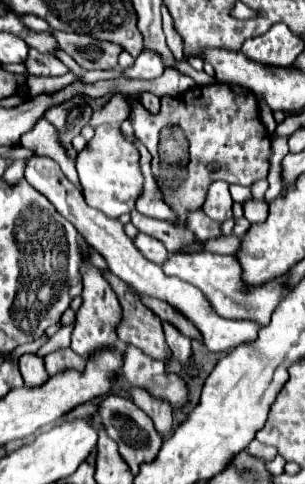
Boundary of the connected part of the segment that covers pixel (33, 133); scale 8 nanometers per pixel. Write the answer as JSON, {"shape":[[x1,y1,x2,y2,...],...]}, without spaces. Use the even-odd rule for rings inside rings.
{"shape":[[44,116,34,124,34,128,32,128,26,136,22,136,20,144,22,144,24,148,34,150,34,152,40,154,40,156,48,156,48,158,56,160,56,162,60,164,62,172,66,174,66,178,78,186,78,176,76,176,74,162,72,162,72,158,66,154,66,148,60,146,62,142,60,142,60,138,58,138,56,128,54,128]]}

